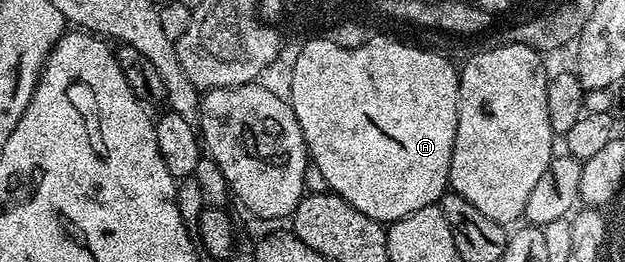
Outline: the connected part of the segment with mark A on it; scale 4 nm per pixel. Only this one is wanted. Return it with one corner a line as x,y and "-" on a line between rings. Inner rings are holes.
389,35
385,41
375,41
368,49
356,49
356,53
344,53
344,49
336,49
336,45
324,45
324,41
316,41
316,45
308,45
300,56
300,65
295,65
292,100
290,102
294,115
302,127
304,142
308,145
308,156
311,164
322,175
326,175
329,190
336,193
346,203
350,203
362,215
370,215
370,219
381,223
391,223
418,211
427,205
435,205
449,188
448,172
450,159
454,151
454,139
458,131
458,107
460,106
460,75
457,66
452,66
440,53
432,49
419,49
416,45
407,45
404,41
396,41

